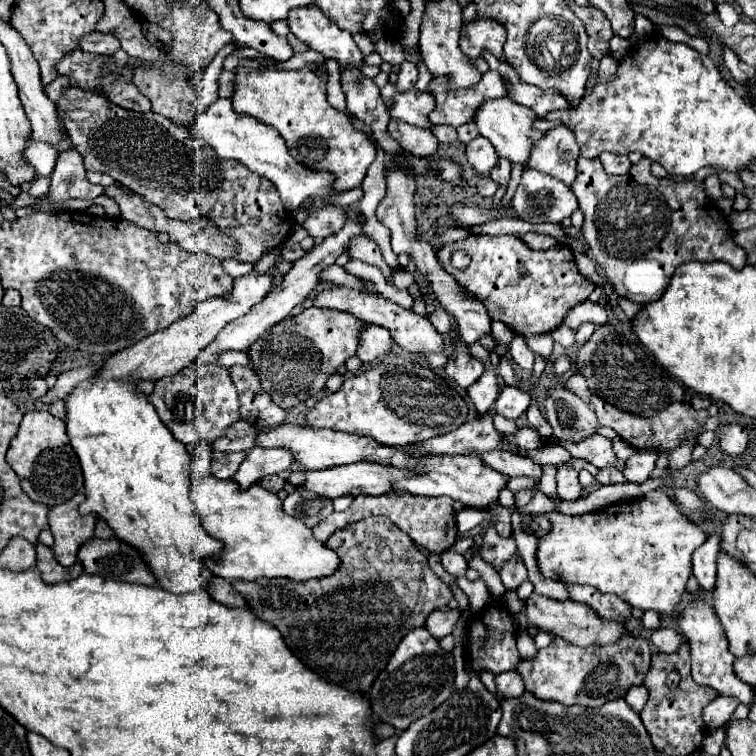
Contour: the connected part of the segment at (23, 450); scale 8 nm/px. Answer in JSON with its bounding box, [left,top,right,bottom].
[7,410,83,508]

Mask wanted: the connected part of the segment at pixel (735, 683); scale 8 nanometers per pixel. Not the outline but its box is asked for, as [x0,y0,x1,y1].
[679,598,753,706]

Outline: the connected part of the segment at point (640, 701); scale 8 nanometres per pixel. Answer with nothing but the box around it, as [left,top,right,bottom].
[625,686,647,712]

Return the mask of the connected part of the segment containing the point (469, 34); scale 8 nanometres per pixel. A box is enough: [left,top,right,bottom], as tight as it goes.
[461,20,507,60]

